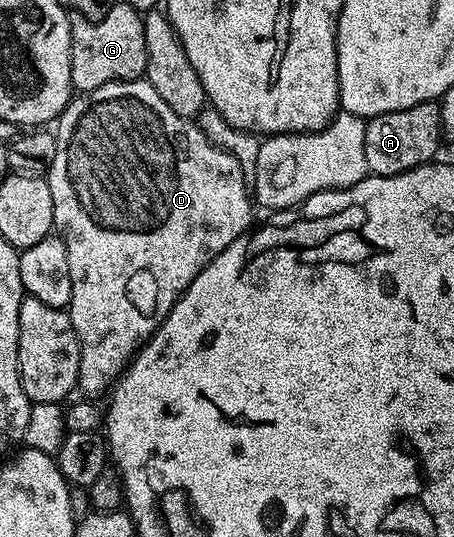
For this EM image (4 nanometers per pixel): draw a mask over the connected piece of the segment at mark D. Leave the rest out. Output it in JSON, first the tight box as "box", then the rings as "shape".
{"box":[47,80,253,396],"shape":[[[146,80],[131,82],[111,82],[97,90],[90,90],[73,97],[64,113],[60,115],[54,126],[56,136],[56,151],[54,164],[47,172],[50,184],[50,196],[54,200],[55,233],[66,244],[66,260],[70,260],[70,280],[72,281],[72,295],[67,304],[67,312],[74,324],[74,332],[80,341],[80,380],[79,389],[85,390],[85,395],[96,396],[109,389],[115,379],[128,369],[128,363],[136,356],[136,351],[151,338],[156,327],[162,325],[174,304],[184,295],[184,289],[234,240],[247,234],[252,222],[253,199],[250,197],[250,182],[244,169],[238,164],[230,152],[218,148],[200,131],[199,125],[193,119],[178,116],[158,92]]]}

